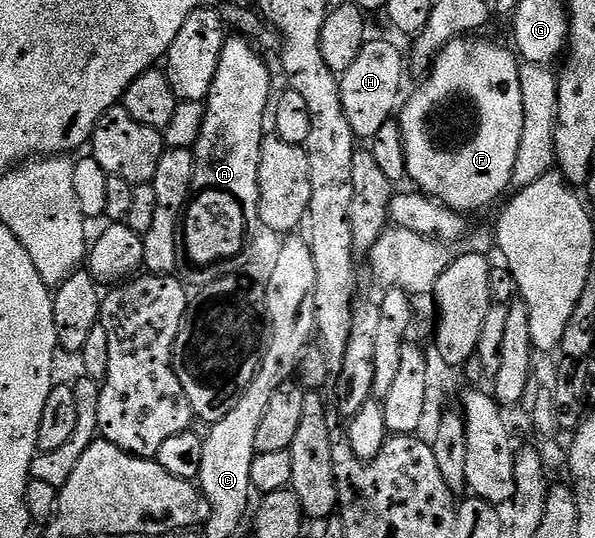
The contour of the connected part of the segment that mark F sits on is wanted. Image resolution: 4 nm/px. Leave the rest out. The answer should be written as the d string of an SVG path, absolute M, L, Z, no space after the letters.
M465 37L456 39L452 43L447 43L440 51L440 56L432 64L431 71L423 76L424 84L407 99L399 108L398 122L402 129L402 137L406 145L406 165L408 166L408 179L423 194L440 200L450 209L461 213L468 211L480 211L483 207L488 207L504 190L512 187L512 174L514 173L514 161L518 161L518 145L522 145L522 129L524 128L524 98L522 97L522 81L520 80L521 60L517 58L511 50L499 47L496 43L487 43L480 37Z

